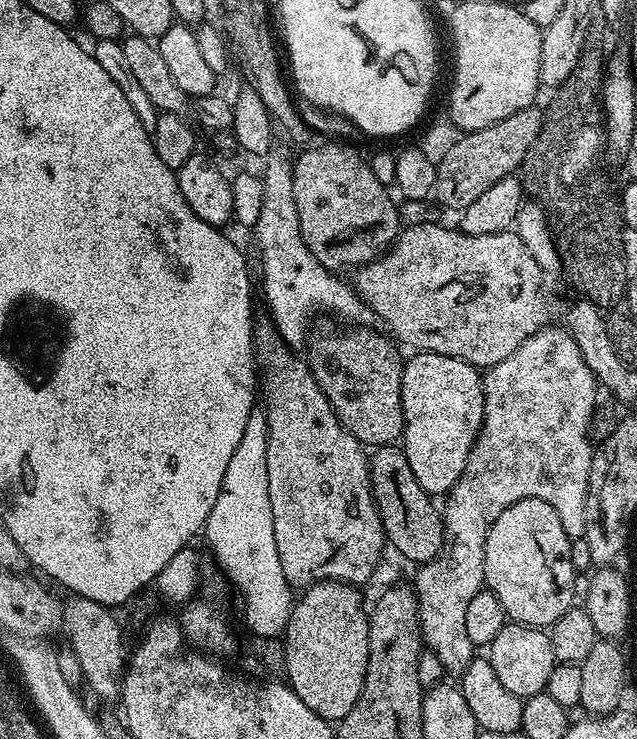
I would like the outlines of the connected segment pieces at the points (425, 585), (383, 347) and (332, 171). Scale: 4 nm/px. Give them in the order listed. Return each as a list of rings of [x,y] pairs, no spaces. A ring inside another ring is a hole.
[[[545,326],[541,328],[540,331],[533,334],[526,342],[522,342],[522,346],[518,346],[518,350],[514,350],[514,354],[510,354],[510,358],[502,358],[502,362],[498,362],[493,368],[487,369],[483,373],[484,421],[480,427],[480,435],[477,436],[474,446],[470,450],[470,458],[466,462],[466,470],[462,474],[462,478],[458,478],[455,486],[446,493],[446,499],[443,501],[443,503],[445,502],[444,508],[442,504],[444,550],[440,555],[435,556],[429,564],[421,564],[415,569],[416,584],[414,583],[414,591],[416,600],[420,603],[420,635],[423,643],[426,645],[427,651],[438,654],[438,662],[442,662],[445,673],[448,674],[452,674],[452,672],[453,674],[464,672],[466,666],[470,666],[470,662],[474,658],[474,646],[470,642],[470,637],[466,635],[466,609],[470,606],[470,598],[474,598],[474,594],[478,594],[485,587],[484,551],[486,550],[486,534],[490,534],[490,526],[494,526],[494,522],[498,522],[498,514],[502,514],[502,510],[514,506],[514,502],[525,500],[526,498],[538,498],[542,502],[554,506],[554,510],[566,530],[569,541],[579,540],[585,535],[587,483],[590,479],[590,466],[594,453],[594,444],[588,441],[588,423],[592,420],[592,407],[596,404],[598,381],[590,370],[590,366],[586,366],[586,362],[580,353],[580,347],[576,345],[576,339],[572,337],[572,333],[568,331],[567,327],[552,327]]]
[[[371,327],[349,329],[349,332],[328,332],[325,336],[313,335],[307,345],[308,369],[314,374],[322,394],[326,394],[341,426],[354,434],[356,440],[365,446],[395,445],[404,435],[401,349],[391,339],[388,341],[371,332]]]
[[[330,142],[321,148],[308,148],[300,157],[295,157],[292,165],[292,189],[294,206],[298,206],[298,226],[310,254],[322,262],[329,272],[336,274],[339,268],[355,270],[362,264],[383,256],[402,231],[402,223],[397,201],[392,201],[393,193],[385,184],[374,178],[374,170],[367,159],[364,160],[344,142]]]

